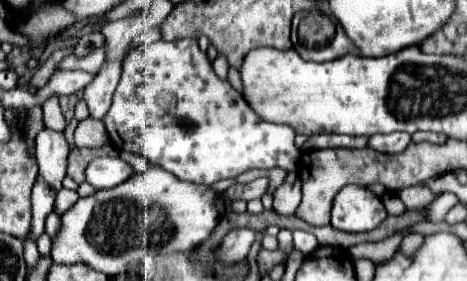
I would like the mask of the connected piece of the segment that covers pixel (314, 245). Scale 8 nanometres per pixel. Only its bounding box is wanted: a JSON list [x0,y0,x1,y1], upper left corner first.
[294,231,318,255]

